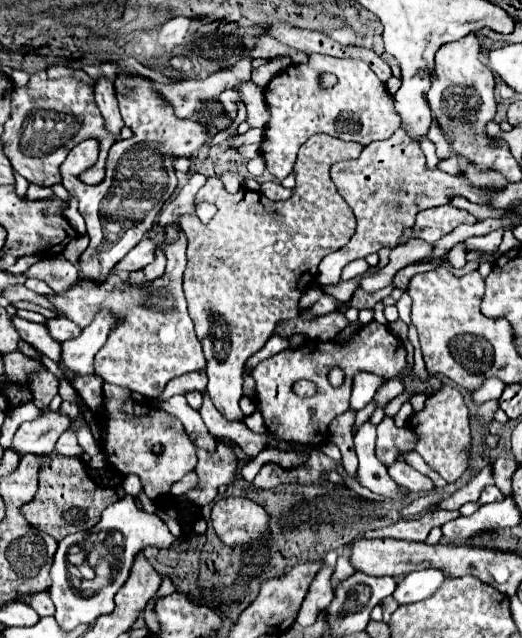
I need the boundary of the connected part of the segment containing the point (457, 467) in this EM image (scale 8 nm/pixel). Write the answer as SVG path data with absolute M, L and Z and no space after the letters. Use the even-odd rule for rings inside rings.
M445 386L441 394L435 394L425 402L425 408L421 412L411 416L409 424L419 436L415 450L439 476L443 476L449 484L455 482L467 470L471 450L471 416L461 392L453 386Z

